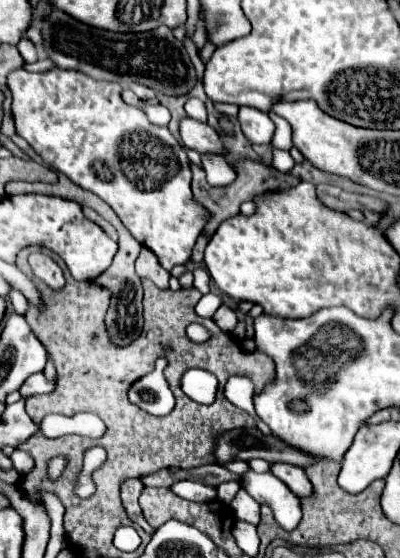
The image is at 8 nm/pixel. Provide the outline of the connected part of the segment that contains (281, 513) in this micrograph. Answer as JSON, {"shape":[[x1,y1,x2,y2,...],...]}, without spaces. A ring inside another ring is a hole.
{"shape":[[248,469,246,473,242,473,242,485,240,487,244,487,244,491,250,497,254,497,260,505,270,507,282,529,290,531,300,523,302,509,300,509,298,497,270,471,268,473,256,473,256,471]]}

